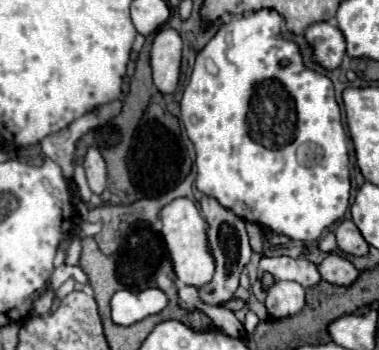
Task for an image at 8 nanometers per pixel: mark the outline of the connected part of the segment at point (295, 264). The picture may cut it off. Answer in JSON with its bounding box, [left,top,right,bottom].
[260,256,320,288]

